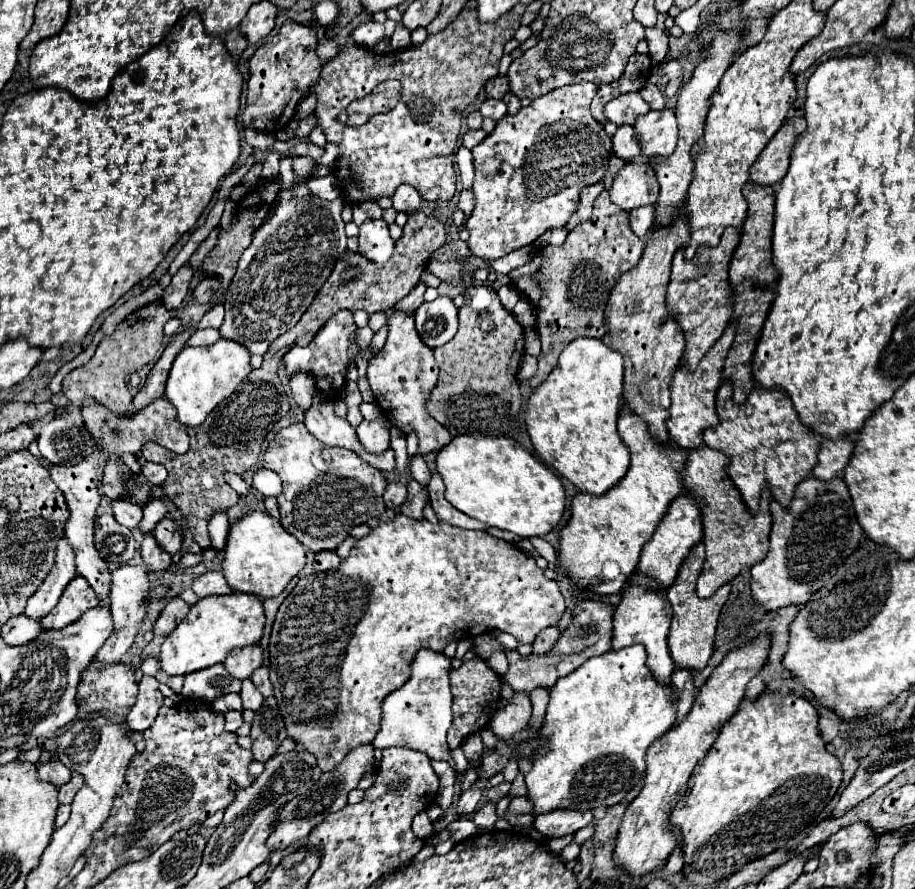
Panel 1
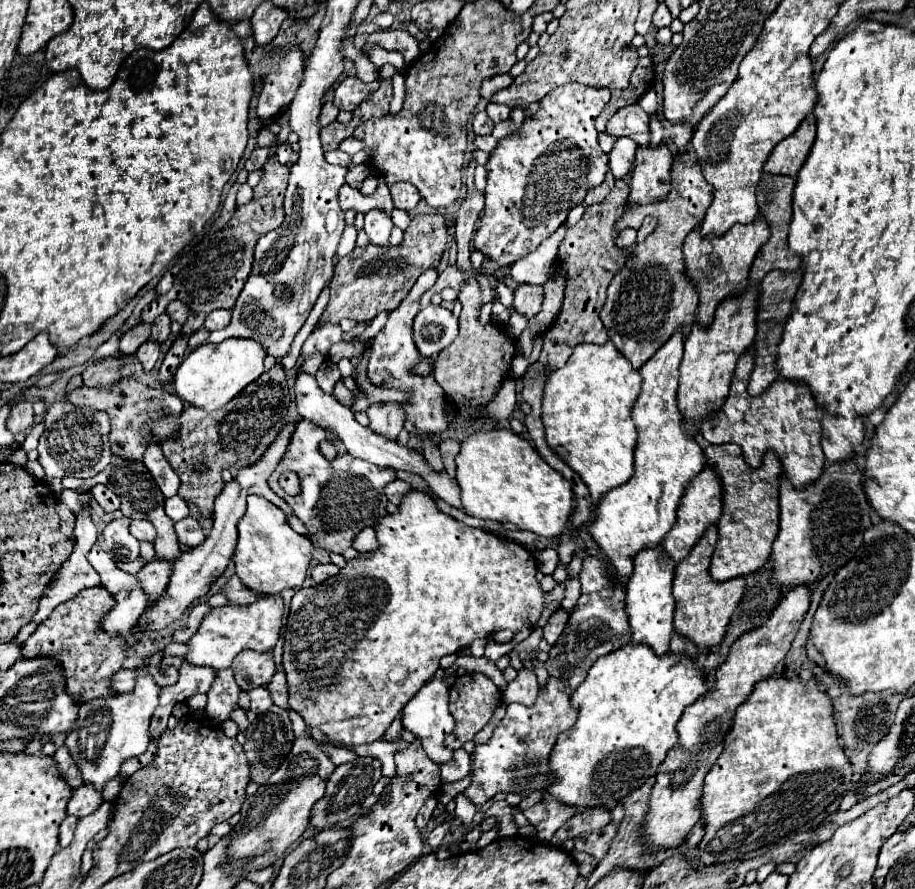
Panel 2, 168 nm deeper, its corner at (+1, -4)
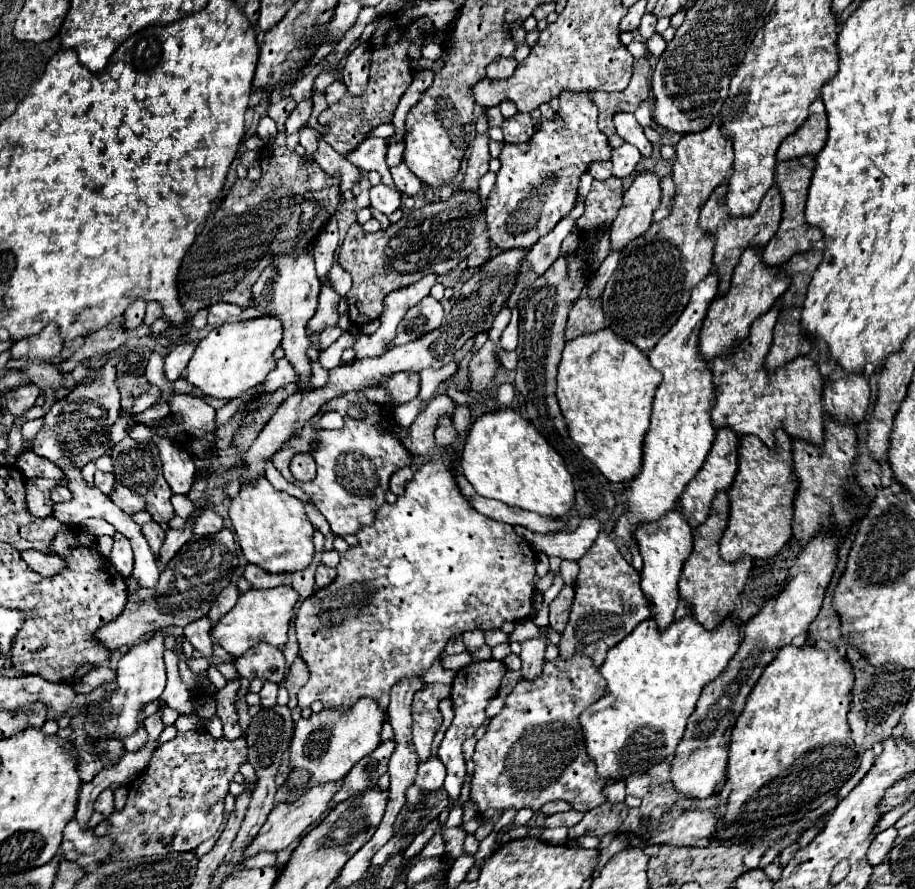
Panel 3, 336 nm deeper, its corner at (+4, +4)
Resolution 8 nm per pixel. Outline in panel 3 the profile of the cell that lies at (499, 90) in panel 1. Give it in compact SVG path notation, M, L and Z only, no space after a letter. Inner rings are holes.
M510 56L510 58L498 58L488 66L488 78L508 78L514 70L516 70L518 62Z

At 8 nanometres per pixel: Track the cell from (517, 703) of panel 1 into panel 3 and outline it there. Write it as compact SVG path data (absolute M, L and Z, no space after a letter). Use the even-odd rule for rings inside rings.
M542 630L542 636L538 638L530 638L522 642L522 676L532 680L538 678L542 674L542 666L544 666L544 654L546 654L546 644L548 644L548 636L546 630Z

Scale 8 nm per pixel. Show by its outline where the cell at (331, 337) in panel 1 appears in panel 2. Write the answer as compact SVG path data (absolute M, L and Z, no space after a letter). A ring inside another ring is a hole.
M331 324L331 326L319 326L311 332L311 336L305 340L301 356L313 356L313 354L329 354L329 348L337 342L343 340L343 330L339 324Z

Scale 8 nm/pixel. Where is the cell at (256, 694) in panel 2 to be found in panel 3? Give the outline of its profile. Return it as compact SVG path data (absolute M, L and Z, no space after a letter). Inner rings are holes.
M264 682L264 688L260 692L260 704L264 708L272 708L272 706L276 706L276 696L278 696L278 684Z

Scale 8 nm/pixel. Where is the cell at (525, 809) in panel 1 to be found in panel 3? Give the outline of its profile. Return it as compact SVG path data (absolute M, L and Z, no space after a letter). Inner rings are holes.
M552 800L542 806L542 814L546 814L546 816L558 814L558 812L568 812L568 810L572 810L572 806L568 806L568 802L564 802L564 800Z

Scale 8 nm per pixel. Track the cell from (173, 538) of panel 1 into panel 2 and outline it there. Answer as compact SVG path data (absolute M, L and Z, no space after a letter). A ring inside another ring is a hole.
M183 518L183 520L175 522L175 534L177 534L179 544L185 544L189 548L195 548L205 540L199 520L195 520L195 518Z

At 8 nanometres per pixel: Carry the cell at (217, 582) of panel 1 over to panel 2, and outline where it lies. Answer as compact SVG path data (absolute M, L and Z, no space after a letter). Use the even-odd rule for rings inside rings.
M231 576L231 578L225 582L225 586L221 588L221 594L227 596L227 600L229 600L231 604L251 604L251 602L257 600L257 596L255 596L251 590L243 588L243 584L239 582L239 578L235 578L235 576Z

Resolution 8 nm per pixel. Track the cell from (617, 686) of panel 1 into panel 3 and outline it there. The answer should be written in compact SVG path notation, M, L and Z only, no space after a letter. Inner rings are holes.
M692 614L684 616L682 620L672 622L666 630L658 630L654 618L648 618L636 626L636 630L620 642L620 646L608 650L606 662L600 666L600 674L608 682L608 694L592 704L580 716L580 724L586 738L586 748L590 758L598 766L598 774L604 778L620 780L628 778L634 772L644 772L658 762L668 760L674 756L678 742L684 738L686 722L696 710L698 696L706 684L716 680L722 670L728 666L732 656L736 654L742 642L740 622L730 616L714 630L706 630Z

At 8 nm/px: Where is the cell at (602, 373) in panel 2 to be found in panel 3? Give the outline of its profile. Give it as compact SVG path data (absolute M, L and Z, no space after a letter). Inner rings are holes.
M610 328L598 330L566 342L562 362L558 366L558 402L568 422L570 438L580 446L582 454L610 480L628 482L642 468L644 436L650 428L650 412L654 392L662 382L662 374L650 366L648 354L636 348L632 342L618 338Z

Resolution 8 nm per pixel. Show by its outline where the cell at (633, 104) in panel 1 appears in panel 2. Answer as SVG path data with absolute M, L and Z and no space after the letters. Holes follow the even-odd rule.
M639 104L623 106L607 122L607 134L617 138L627 136L639 146L649 146L649 116L645 110L641 110Z

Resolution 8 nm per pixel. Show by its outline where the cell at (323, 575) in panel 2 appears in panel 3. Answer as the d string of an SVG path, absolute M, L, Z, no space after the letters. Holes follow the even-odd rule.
M320 564L318 570L316 570L316 584L318 584L320 588L324 588L324 586L332 584L334 580L336 580L336 570L334 570L334 568L328 568L328 566L324 566L324 564Z

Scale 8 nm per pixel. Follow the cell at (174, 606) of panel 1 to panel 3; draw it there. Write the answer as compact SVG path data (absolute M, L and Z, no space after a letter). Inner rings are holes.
M230 584L228 588L224 588L224 590L220 592L218 600L214 602L214 606L212 606L212 610L210 610L208 618L210 618L212 622L218 622L218 618L220 618L220 616L224 616L228 610L232 610L232 608L234 608L234 604L236 604L236 600L238 600L238 596L240 596L240 592L238 592L238 586L236 586L236 584Z

